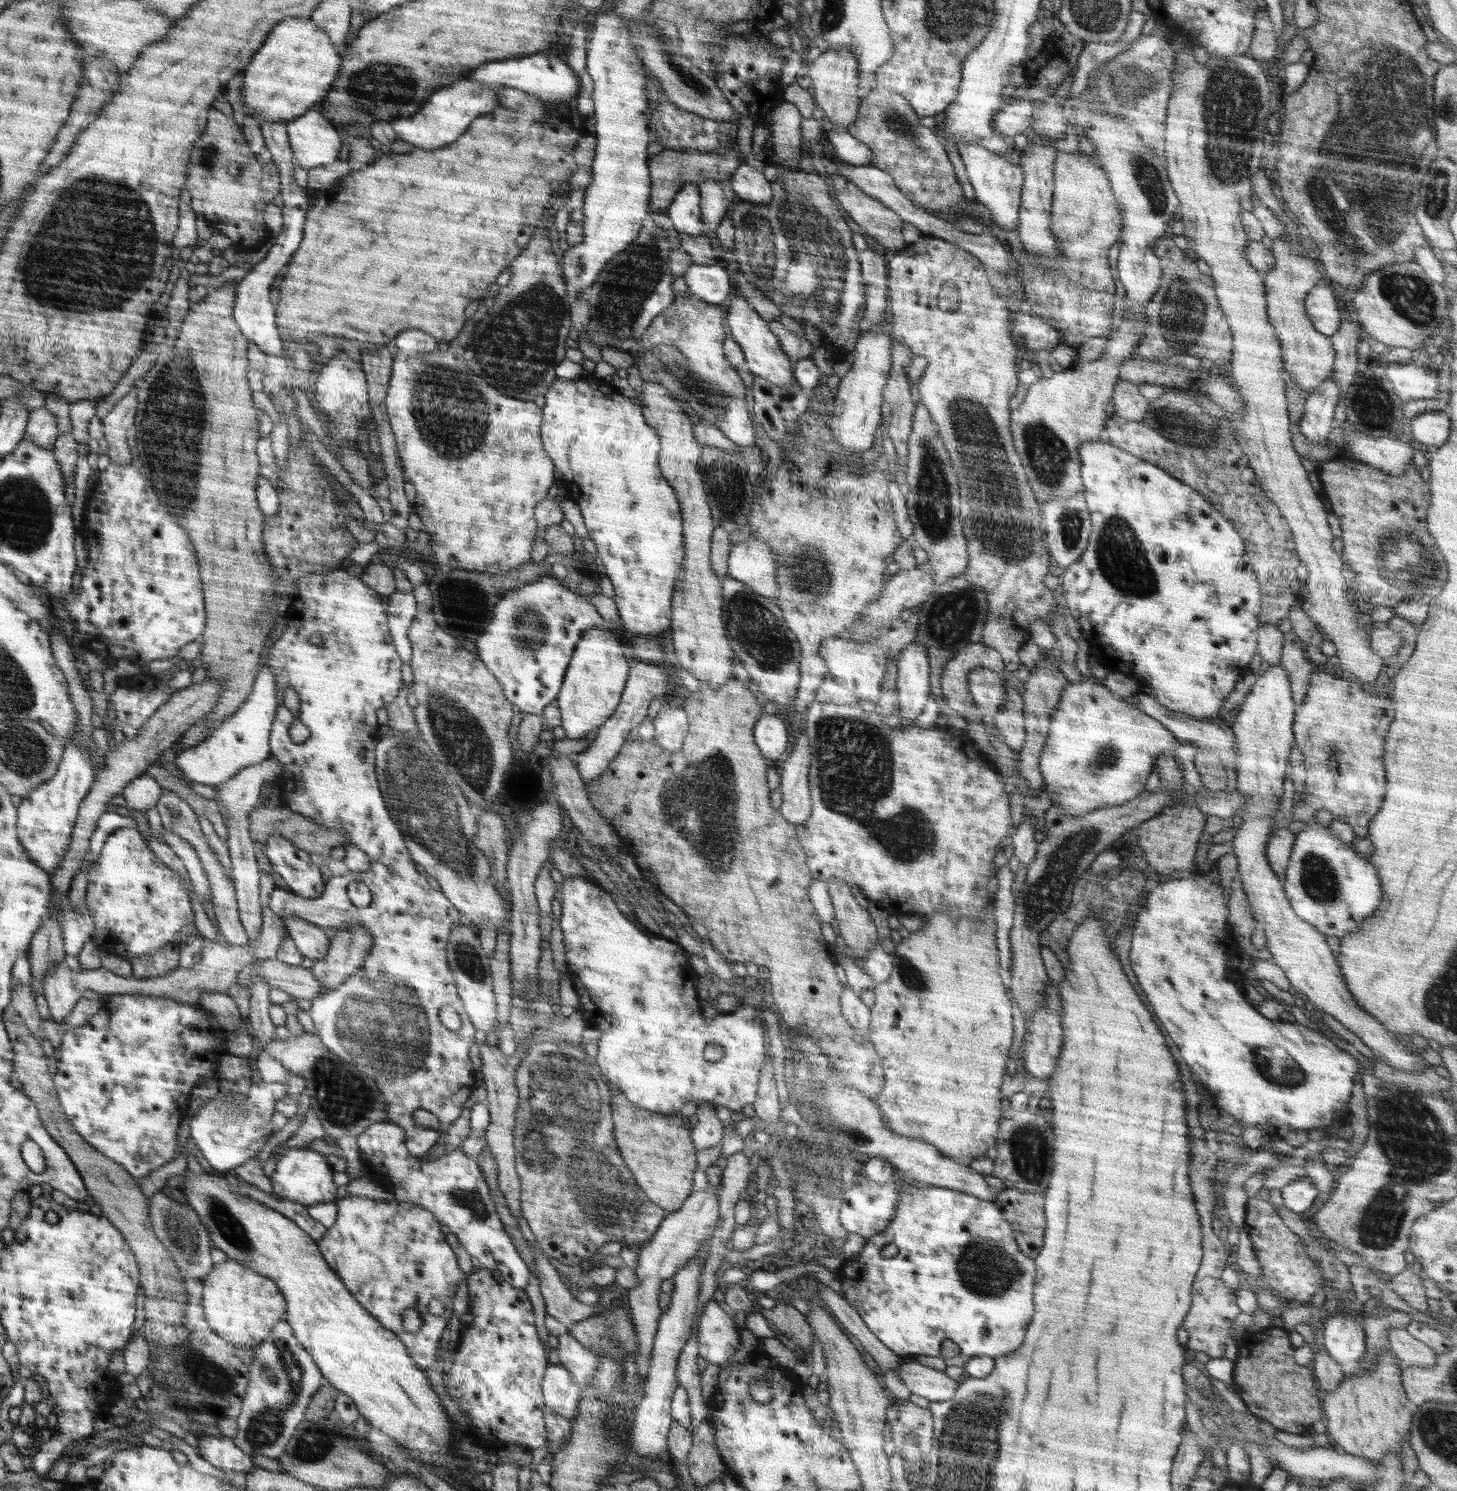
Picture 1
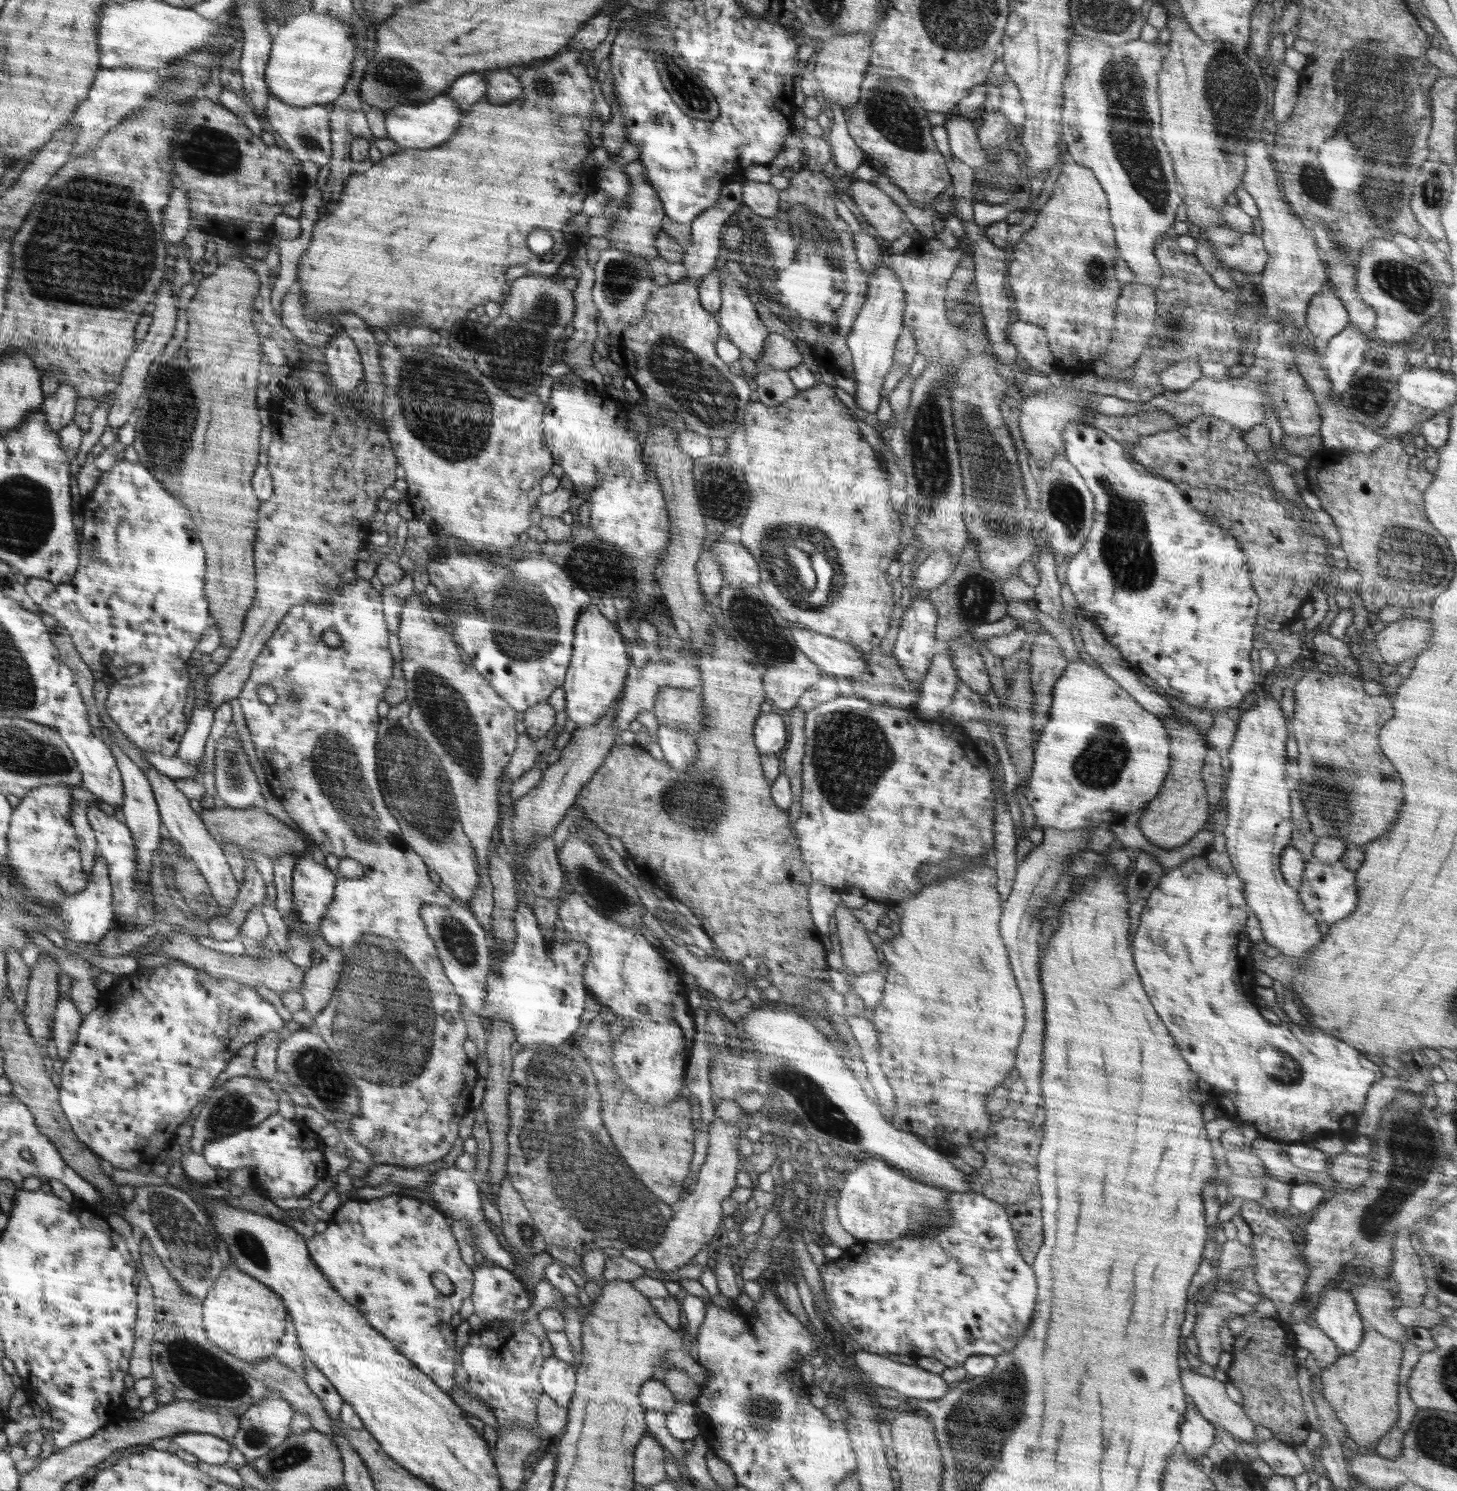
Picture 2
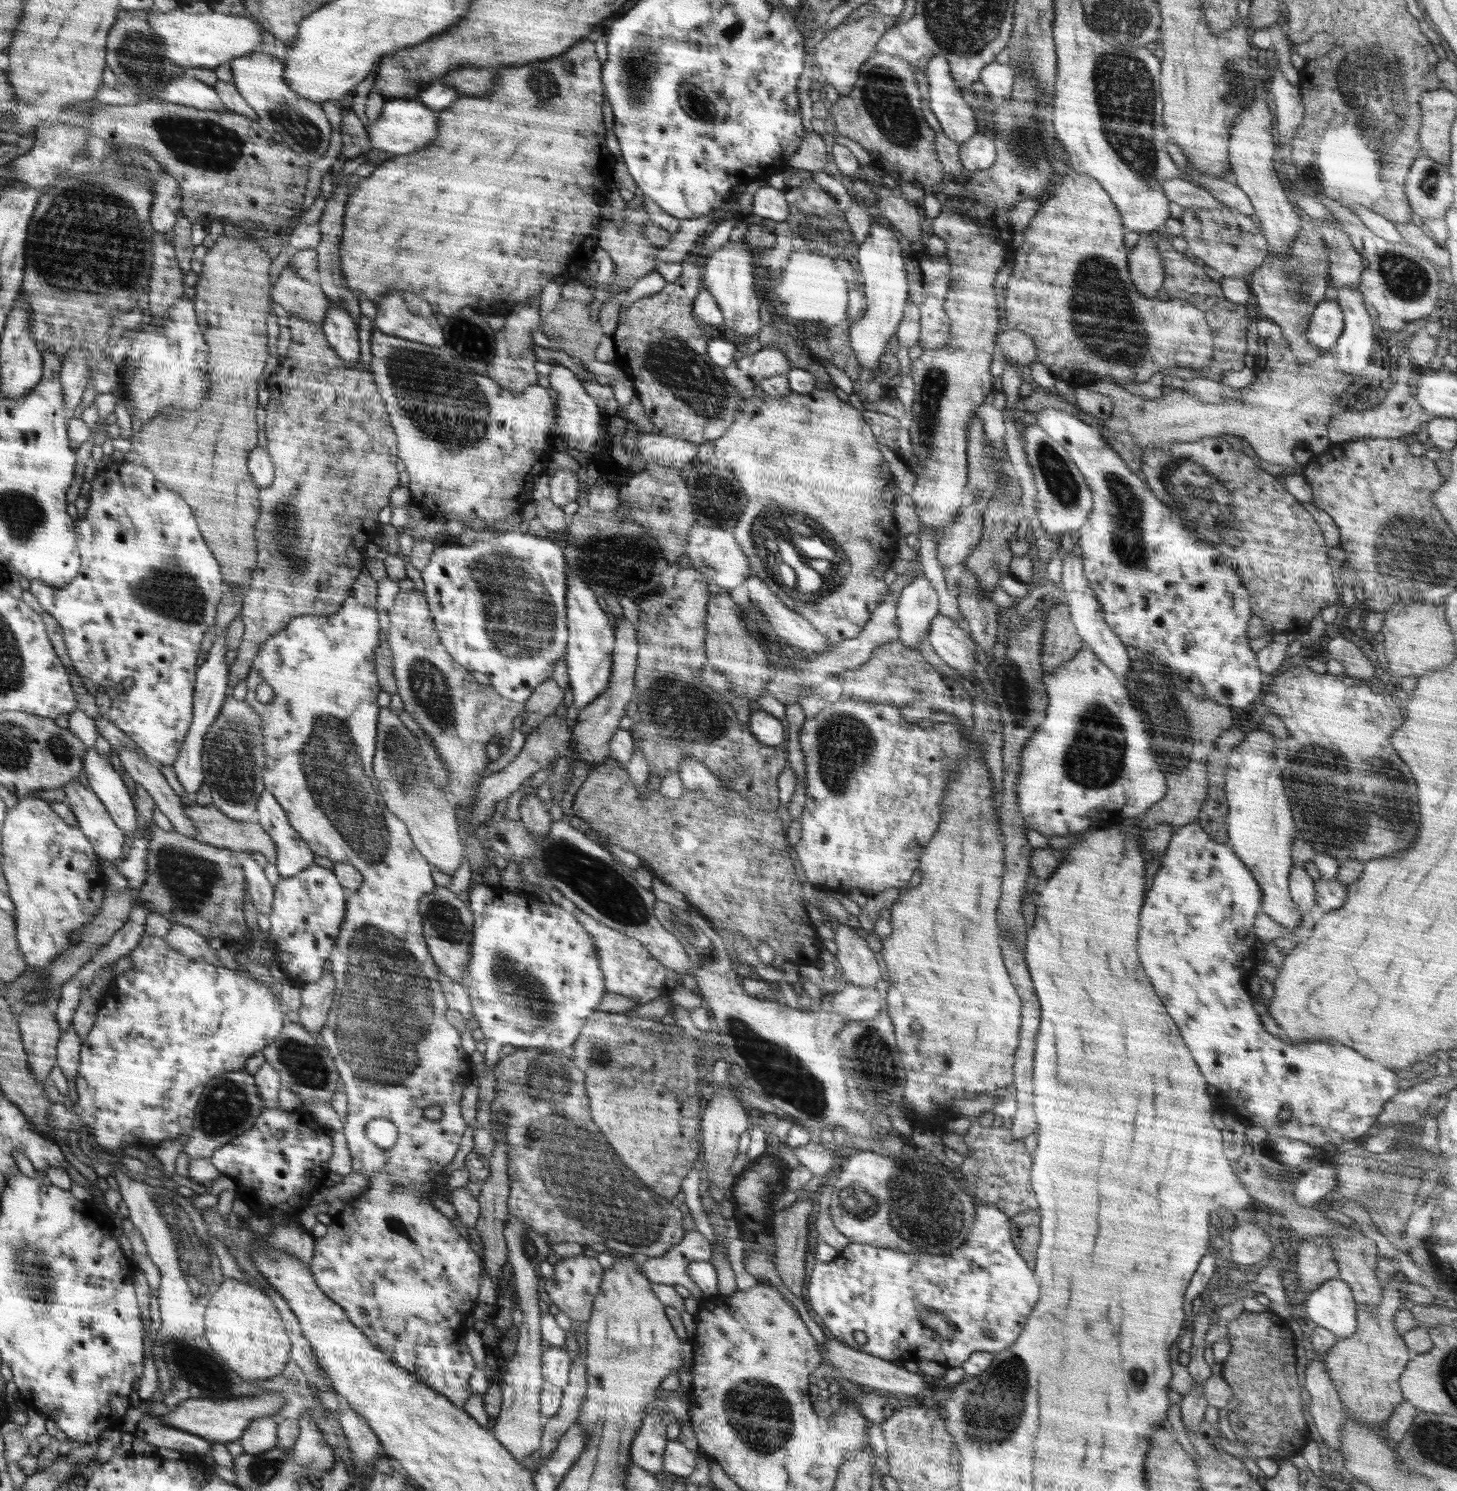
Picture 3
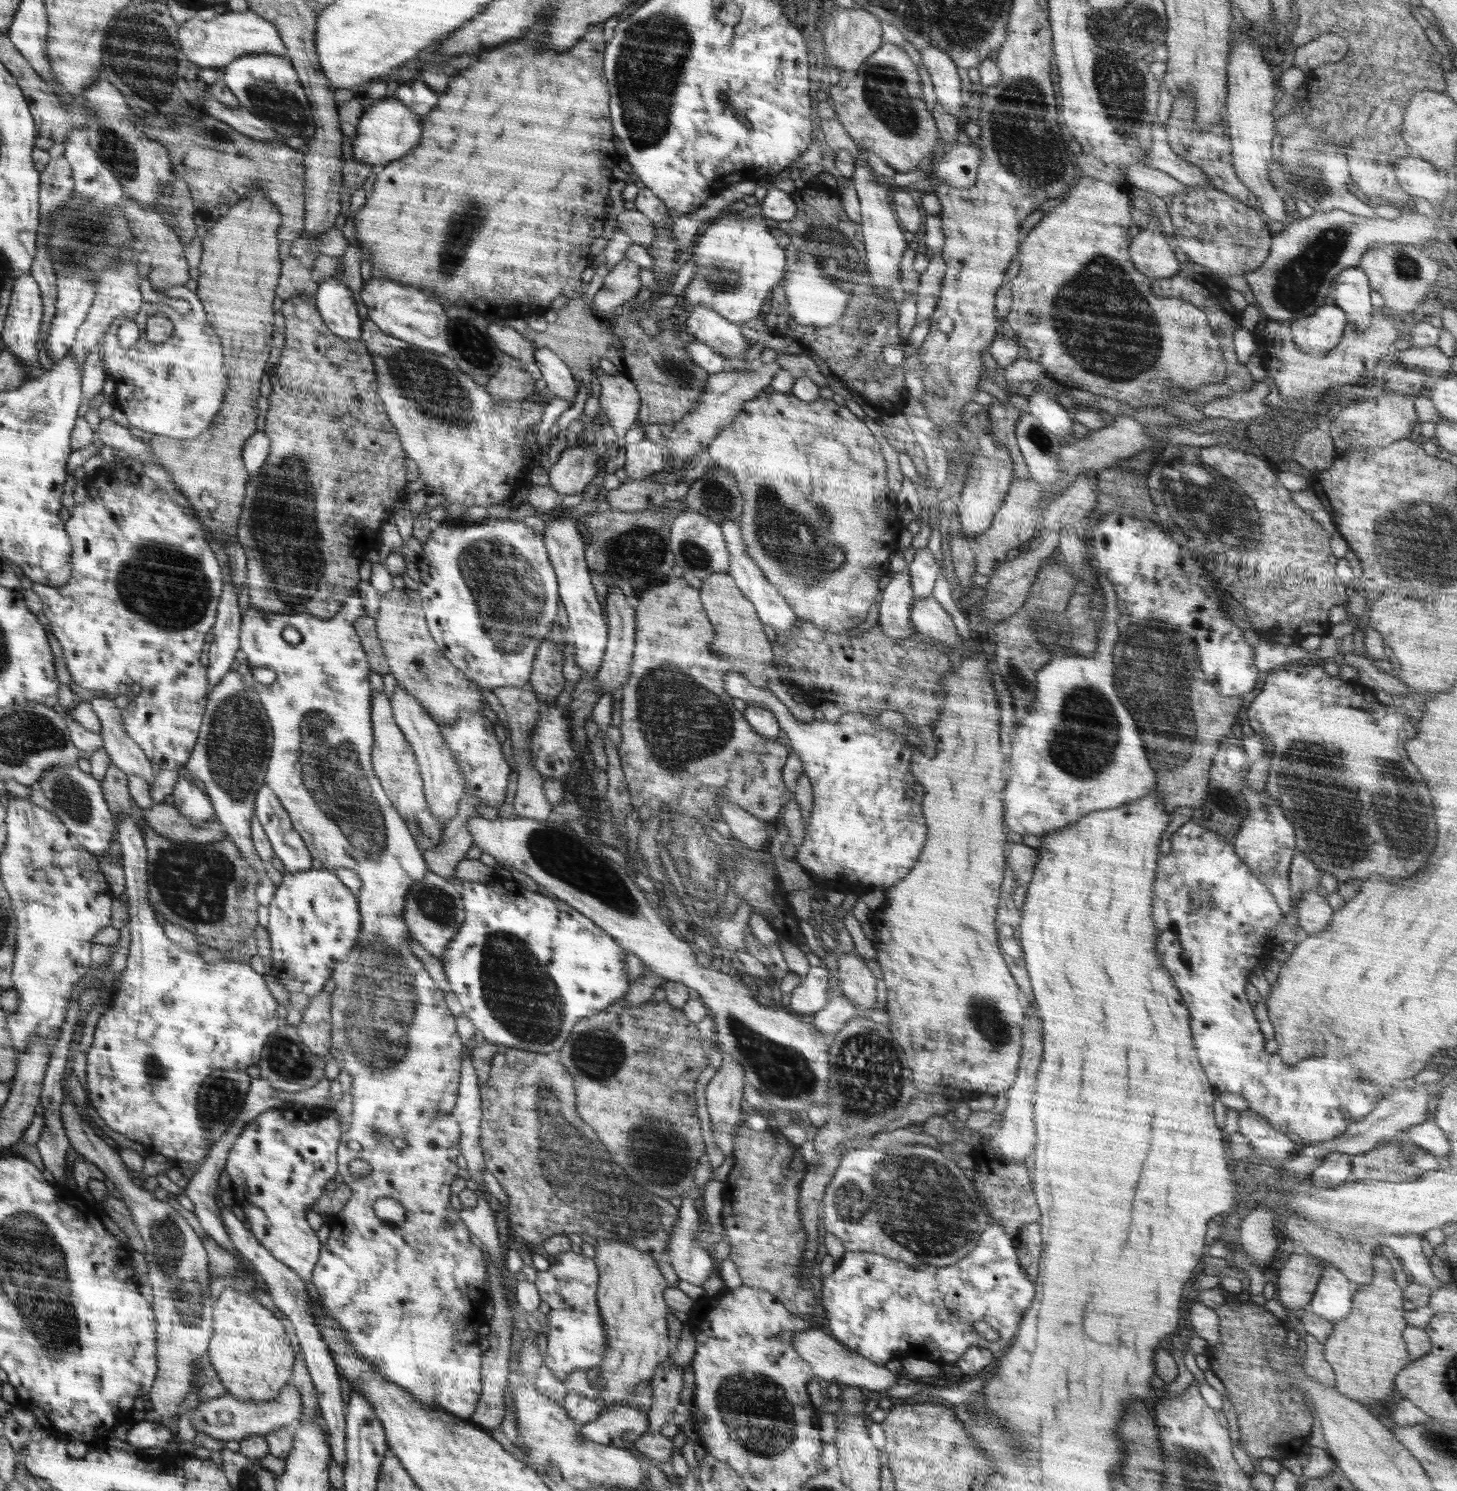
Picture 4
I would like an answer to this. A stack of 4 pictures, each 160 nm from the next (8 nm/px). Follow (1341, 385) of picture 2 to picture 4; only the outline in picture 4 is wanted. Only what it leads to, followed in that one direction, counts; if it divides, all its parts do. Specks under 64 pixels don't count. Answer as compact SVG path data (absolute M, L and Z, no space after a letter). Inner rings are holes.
M1356 266L1341 270L1333 282L1334 303L1346 314L1348 322L1359 331L1368 328L1373 318L1372 290L1368 277Z

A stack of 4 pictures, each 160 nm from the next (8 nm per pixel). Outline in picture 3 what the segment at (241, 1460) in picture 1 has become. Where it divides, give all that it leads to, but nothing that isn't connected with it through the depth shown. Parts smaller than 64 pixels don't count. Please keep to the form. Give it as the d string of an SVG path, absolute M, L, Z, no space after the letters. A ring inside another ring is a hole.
M144 1415L135 1428L134 1436L156 1447L172 1448L185 1453L206 1454L212 1441L186 1432L161 1421L160 1416Z

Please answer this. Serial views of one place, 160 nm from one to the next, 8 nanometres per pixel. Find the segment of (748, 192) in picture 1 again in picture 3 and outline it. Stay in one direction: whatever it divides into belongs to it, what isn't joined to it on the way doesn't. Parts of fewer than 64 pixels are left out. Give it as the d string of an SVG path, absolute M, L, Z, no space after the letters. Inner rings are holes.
M769 185L756 190L753 198L753 218L766 218L772 222L782 222L788 219L789 208L785 199L785 190L776 190Z

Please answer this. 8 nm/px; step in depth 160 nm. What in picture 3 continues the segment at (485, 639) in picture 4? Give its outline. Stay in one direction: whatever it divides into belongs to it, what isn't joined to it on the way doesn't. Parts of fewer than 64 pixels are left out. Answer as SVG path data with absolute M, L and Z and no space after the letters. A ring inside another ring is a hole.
M517 528L496 533L492 536L484 536L484 540L478 540L472 544L464 545L462 542L455 542L454 539L445 540L440 538L430 555L428 564L421 570L424 580L424 592L427 603L430 605L431 615L434 617L436 629L439 632L440 641L447 652L455 658L455 662L466 668L469 672L476 671L490 678L492 687L501 697L518 704L526 703L531 698L532 692L544 681L552 677L556 663L566 656L567 642L570 639L568 620L566 612L567 597L567 574L570 572L568 564L563 555L563 549L550 541L547 537L534 536L530 533L522 533Z

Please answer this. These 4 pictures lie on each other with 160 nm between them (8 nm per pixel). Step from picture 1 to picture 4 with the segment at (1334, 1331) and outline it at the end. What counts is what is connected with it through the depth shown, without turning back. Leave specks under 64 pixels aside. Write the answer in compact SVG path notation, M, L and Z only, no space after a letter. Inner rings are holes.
M1324 1262L1312 1300L1312 1312L1334 1324L1352 1310L1357 1286L1332 1263Z

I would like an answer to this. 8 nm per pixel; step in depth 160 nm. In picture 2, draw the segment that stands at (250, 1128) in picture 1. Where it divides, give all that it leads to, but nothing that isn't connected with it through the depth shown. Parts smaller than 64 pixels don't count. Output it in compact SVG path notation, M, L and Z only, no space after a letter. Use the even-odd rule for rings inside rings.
M280 1114L271 1115L257 1126L222 1139L214 1139L204 1144L202 1157L214 1170L235 1171L252 1168L255 1179L266 1191L268 1198L292 1198L306 1195L326 1178L324 1172L324 1140L294 1124Z

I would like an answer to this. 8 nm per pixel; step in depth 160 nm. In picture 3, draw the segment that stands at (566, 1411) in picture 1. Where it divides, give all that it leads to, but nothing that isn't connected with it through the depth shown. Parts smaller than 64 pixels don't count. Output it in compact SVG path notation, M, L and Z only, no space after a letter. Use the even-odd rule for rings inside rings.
M548 1347L541 1356L541 1371L545 1382L554 1384L560 1389L564 1389L570 1382L570 1355L564 1347Z

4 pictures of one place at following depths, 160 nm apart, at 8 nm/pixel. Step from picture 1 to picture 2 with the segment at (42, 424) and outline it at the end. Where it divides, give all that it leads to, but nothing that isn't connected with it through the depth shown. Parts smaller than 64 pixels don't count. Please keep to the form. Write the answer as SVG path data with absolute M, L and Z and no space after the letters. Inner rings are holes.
M60 382L58 390L48 396L44 404L45 419L52 432L59 432L74 419L79 392L73 384Z

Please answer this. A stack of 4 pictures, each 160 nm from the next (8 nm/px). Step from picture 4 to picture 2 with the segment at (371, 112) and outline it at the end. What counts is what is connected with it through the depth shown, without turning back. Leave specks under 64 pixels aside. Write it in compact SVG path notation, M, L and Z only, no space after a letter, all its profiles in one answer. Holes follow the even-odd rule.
M436 95L436 100L428 104L400 105L385 111L385 127L387 138L394 140L400 150L412 148L434 148L446 142L460 126L462 106L450 96Z

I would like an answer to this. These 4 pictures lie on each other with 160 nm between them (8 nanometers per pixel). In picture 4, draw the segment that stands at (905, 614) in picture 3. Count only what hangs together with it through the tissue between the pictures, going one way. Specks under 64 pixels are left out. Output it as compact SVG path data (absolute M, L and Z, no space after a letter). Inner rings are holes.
M928 547L919 548L907 568L911 576L915 601L930 596L939 573L939 564L932 551Z

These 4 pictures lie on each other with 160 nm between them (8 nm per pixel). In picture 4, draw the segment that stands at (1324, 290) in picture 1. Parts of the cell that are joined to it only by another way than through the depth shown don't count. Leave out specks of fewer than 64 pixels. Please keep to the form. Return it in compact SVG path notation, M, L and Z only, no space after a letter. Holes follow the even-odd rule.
M1324 304L1320 308L1317 308L1308 318L1295 320L1289 323L1288 327L1291 331L1293 344L1306 354L1320 357L1340 344L1340 339L1343 337L1347 324L1347 316L1338 305Z

